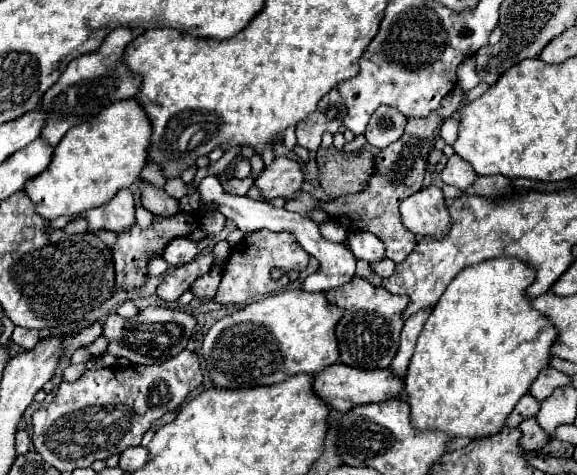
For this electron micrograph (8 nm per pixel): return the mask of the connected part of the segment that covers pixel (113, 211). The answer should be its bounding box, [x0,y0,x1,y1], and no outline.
[86,189,134,233]

